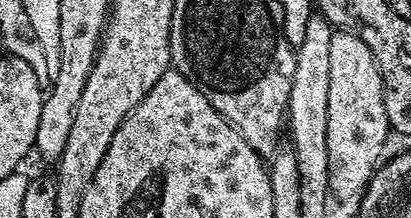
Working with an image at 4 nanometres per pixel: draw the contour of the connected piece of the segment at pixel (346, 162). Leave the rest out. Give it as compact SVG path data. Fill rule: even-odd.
M334 30L331 37L331 97L329 98L329 120L327 121L327 149L329 150L329 189L334 196L349 199L365 191L369 179L382 162L385 142L391 136L387 121L387 109L383 105L381 74L371 57L371 49L351 31Z

